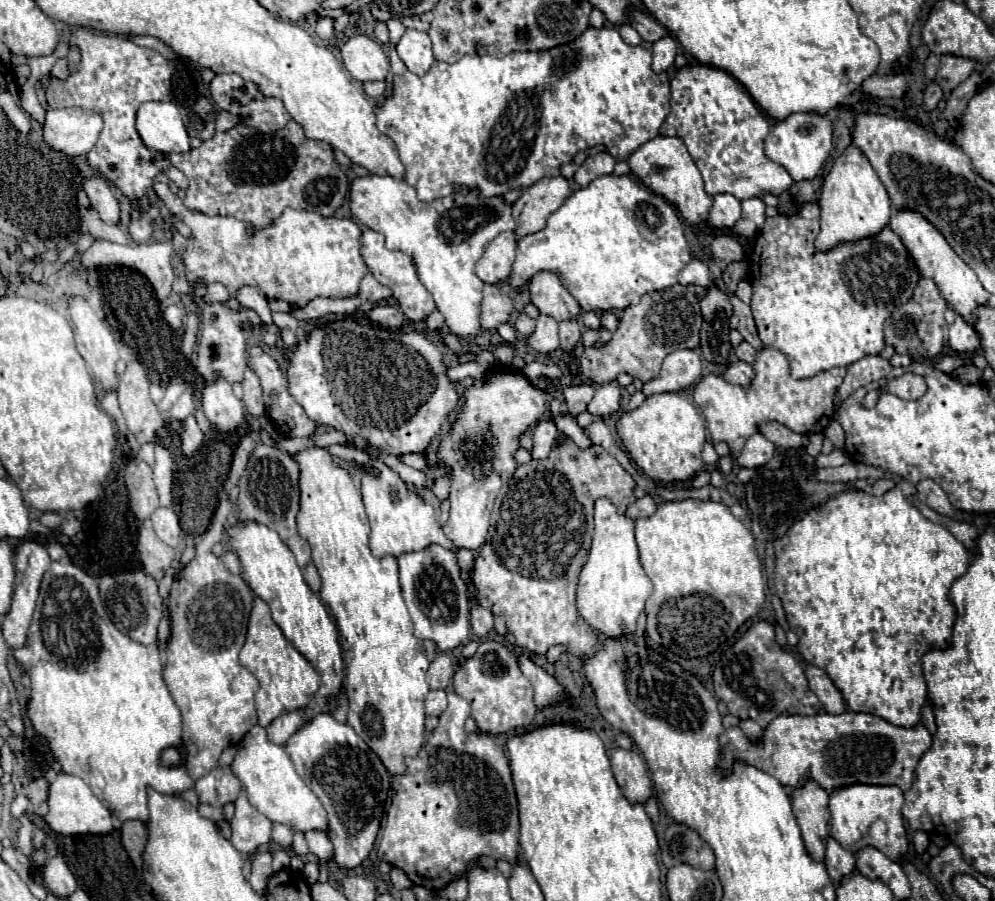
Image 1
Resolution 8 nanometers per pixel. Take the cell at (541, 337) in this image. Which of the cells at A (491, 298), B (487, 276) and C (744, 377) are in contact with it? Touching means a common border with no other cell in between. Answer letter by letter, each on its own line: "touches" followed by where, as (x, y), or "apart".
A: apart
B: apart
C: apart

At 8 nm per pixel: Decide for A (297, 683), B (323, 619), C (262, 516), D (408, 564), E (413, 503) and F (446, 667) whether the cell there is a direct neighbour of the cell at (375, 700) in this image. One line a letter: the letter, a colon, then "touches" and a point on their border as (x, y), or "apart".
A: apart
B: touches (338, 637)
C: touches (298, 510)
D: touches (408, 610)
E: touches (369, 528)
F: touches (427, 671)

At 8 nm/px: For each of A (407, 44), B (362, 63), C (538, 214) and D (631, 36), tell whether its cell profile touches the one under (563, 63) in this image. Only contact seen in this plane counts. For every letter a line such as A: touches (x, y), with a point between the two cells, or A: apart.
A: touches (403, 61)
B: touches (389, 62)
C: touches (539, 179)
D: touches (624, 40)

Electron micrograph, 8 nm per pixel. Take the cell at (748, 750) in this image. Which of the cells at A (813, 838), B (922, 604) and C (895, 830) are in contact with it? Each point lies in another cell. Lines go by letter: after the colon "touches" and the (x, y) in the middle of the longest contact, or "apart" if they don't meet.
A: touches (817, 784)
B: touches (882, 718)
C: touches (869, 784)

